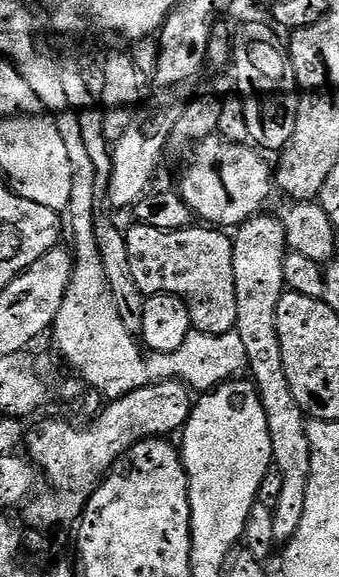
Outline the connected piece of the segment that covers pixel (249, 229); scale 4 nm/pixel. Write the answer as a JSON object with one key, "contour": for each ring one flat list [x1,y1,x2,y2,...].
{"contour":[[279,215,252,216,235,229,232,249,234,282,238,294,236,333,246,345,247,371,260,391,260,401,268,418,274,468,284,480,282,494,274,505,272,517,277,541,287,542,298,530,306,507,306,490,311,474,311,444,307,440,306,413,298,406,290,390,279,342,278,306,286,291,284,259,290,251,283,219]]}

